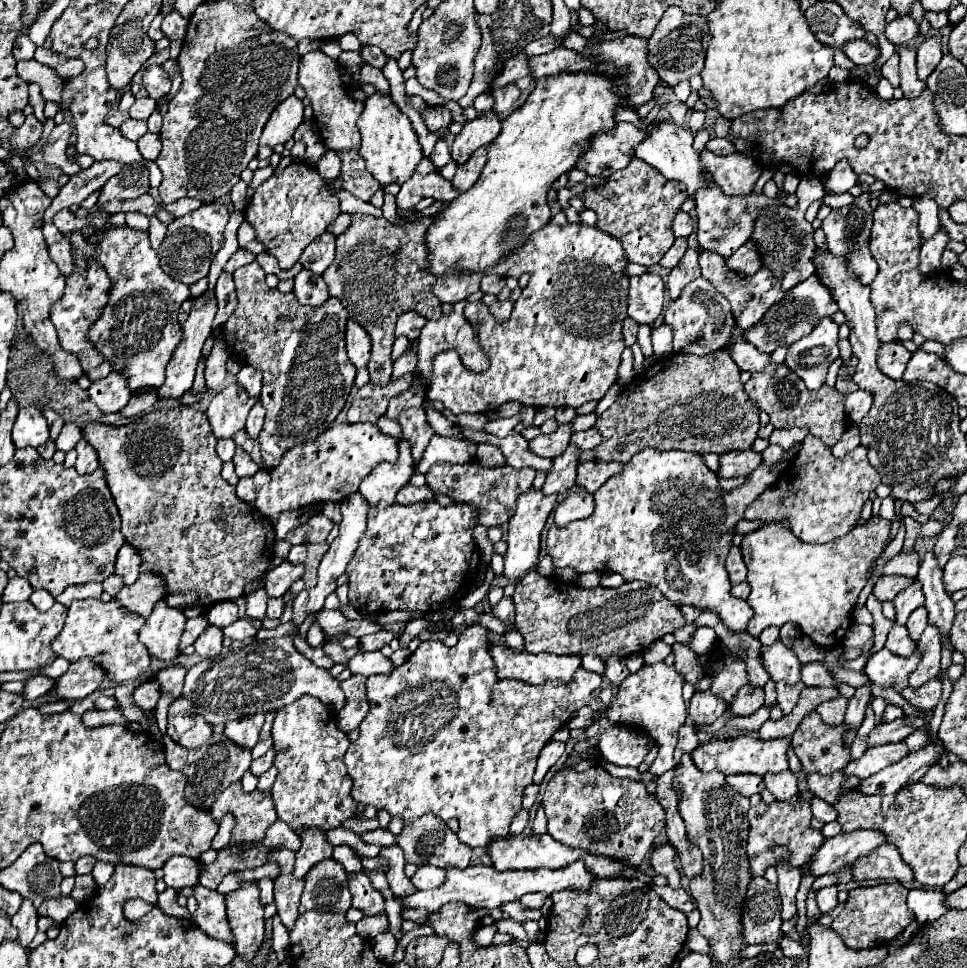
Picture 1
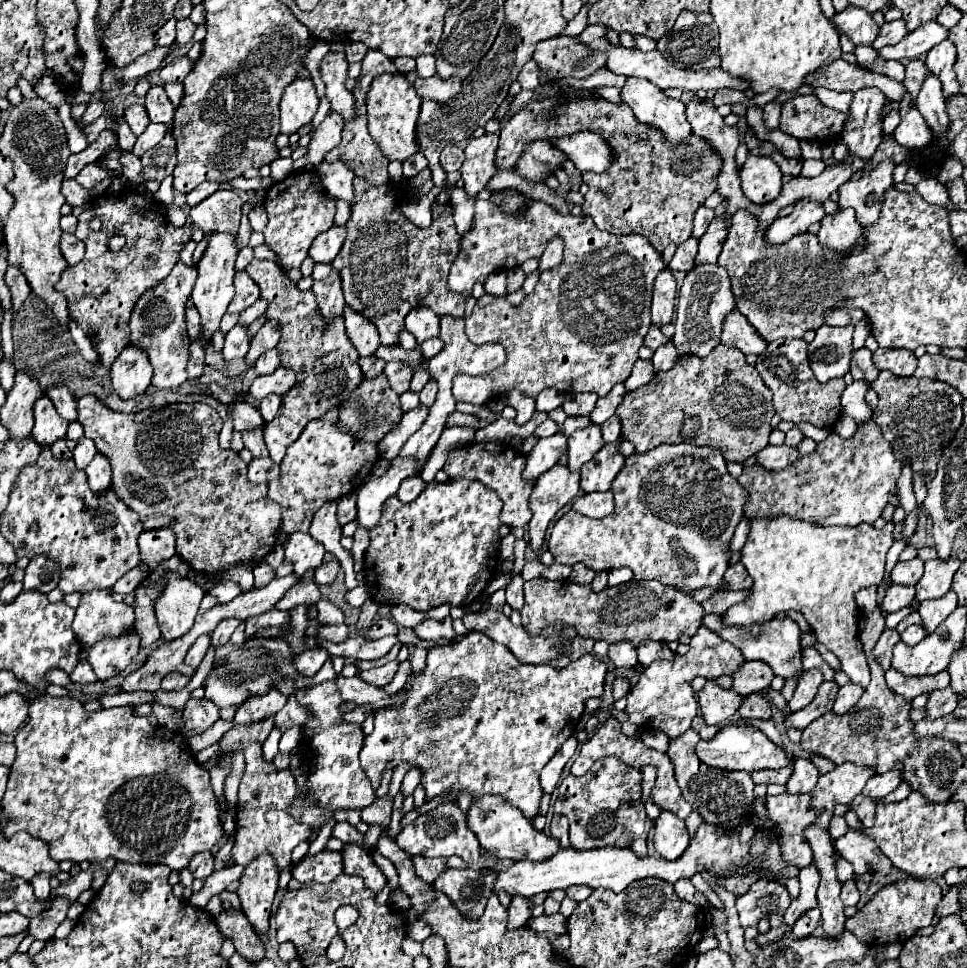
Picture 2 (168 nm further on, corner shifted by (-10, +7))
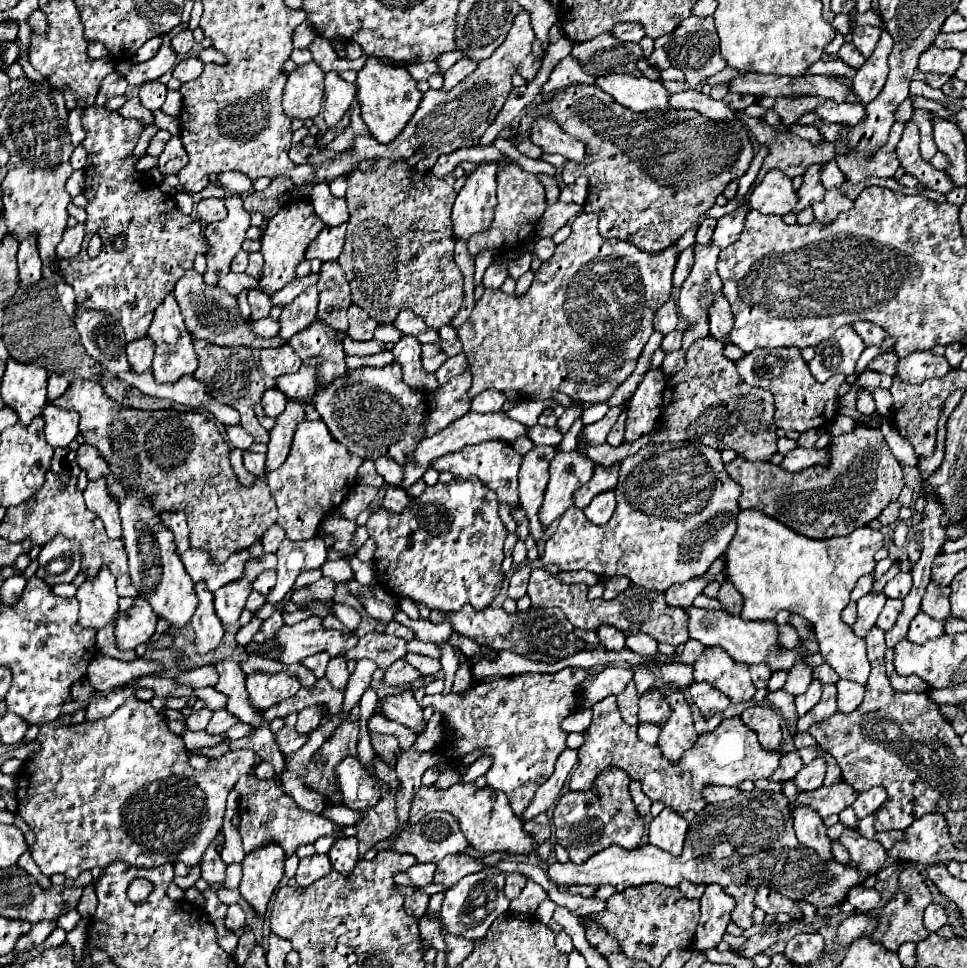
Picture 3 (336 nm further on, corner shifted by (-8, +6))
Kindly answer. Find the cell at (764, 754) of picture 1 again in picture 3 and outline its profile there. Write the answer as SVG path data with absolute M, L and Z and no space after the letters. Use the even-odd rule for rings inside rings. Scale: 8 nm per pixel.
M616 696L604 698L602 702L592 706L592 722L590 728L584 732L584 744L578 750L578 756L580 762L572 772L570 790L592 790L592 784L598 778L598 774L610 766L616 766L624 770L630 776L630 780L638 780L642 784L644 794L652 802L660 800L664 802L664 806L680 814L686 810L700 812L706 806L702 790L708 784L734 786L740 780L756 782L760 778L770 778L780 764L780 754L764 752L760 748L756 732L750 730L738 716L724 718L714 732L700 734L696 744L690 750L686 750L680 760L672 762L664 758L656 744L644 744L636 734L636 726L630 726L622 720L620 710L616 706Z

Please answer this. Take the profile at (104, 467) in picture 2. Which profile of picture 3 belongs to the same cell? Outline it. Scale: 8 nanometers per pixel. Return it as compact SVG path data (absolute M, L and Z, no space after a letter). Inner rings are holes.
M96 480L96 484L88 482L88 488L84 490L84 500L86 500L86 508L92 510L104 522L108 536L122 538L118 508L112 496L108 496L108 488L104 488L104 480Z

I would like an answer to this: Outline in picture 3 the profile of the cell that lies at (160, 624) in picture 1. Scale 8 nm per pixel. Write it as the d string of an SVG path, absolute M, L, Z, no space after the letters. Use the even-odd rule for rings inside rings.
M82 444L76 452L76 464L80 470L88 474L88 480L106 480L106 486L110 490L110 496L118 502L120 508L120 518L122 518L122 530L124 530L124 546L130 562L130 578L134 586L138 588L140 596L144 596L154 612L168 620L172 628L182 628L190 622L192 612L196 612L198 596L194 592L194 582L188 576L180 556L176 554L176 544L174 544L174 534L160 522L160 514L152 510L152 504L148 504L146 494L134 494L128 496L124 490L124 484L110 472L106 460L98 454L98 450L90 444Z

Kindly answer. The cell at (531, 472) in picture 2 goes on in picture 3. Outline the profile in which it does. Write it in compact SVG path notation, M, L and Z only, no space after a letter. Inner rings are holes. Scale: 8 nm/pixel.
M534 446L530 452L524 454L520 474L518 474L520 506L526 512L526 518L530 522L530 536L534 540L542 540L546 532L546 526L540 524L538 512L548 484L548 466L554 454L556 454L556 448L552 446Z

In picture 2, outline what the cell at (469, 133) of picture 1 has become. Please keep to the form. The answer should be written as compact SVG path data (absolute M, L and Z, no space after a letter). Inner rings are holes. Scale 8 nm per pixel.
M484 133L482 137L472 137L464 149L466 161L460 169L464 191L474 197L480 193L494 171L494 151L498 147L498 133Z

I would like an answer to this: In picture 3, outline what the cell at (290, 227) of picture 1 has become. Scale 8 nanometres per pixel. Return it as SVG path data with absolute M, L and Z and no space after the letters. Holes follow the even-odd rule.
M292 200L288 202L270 222L268 228L262 236L262 256L264 256L264 266L258 278L258 286L262 288L262 292L266 292L268 296L272 296L274 292L282 290L290 280L294 280L294 270L296 266L304 260L304 252L308 248L308 244L318 236L320 228L324 228L324 222L316 216L310 200Z

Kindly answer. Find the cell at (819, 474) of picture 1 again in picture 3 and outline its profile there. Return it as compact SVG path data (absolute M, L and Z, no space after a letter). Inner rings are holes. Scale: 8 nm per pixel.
M856 426L850 434L832 438L830 452L832 460L828 466L800 472L788 472L770 462L748 462L736 456L726 464L726 472L730 470L732 478L742 486L738 506L742 510L756 508L812 540L826 540L848 536L878 518L890 502L898 500L904 488L902 466L890 452L880 430Z

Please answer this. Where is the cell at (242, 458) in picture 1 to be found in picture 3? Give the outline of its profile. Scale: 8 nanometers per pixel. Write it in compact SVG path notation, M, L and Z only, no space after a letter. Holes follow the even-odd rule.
M194 340L194 348L198 354L198 368L194 372L194 378L200 380L206 386L206 392L214 396L218 402L232 406L234 410L240 412L242 418L242 428L248 430L256 442L268 444L270 434L264 430L254 414L254 406L260 402L262 394L266 392L264 378L260 374L260 358L258 352L246 346L232 346L232 348L222 348L214 346L206 340Z

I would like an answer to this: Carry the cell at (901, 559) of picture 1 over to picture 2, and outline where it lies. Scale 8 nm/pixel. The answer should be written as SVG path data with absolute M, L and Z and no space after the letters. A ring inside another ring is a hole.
M910 559L910 561L898 561L892 569L892 583L900 585L916 585L916 581L922 577L924 561L922 559Z

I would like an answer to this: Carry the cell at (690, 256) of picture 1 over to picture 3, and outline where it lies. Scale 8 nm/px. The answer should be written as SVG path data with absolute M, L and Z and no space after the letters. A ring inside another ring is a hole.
M744 204L744 206L738 206L732 214L726 214L722 218L718 218L718 226L714 230L712 244L716 244L720 250L734 244L740 238L742 230L744 230L744 220L746 220L746 214L750 210L752 208L748 204Z

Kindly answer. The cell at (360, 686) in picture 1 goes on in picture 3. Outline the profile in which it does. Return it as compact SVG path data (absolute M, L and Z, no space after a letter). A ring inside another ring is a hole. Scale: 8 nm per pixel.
M400 658L386 670L384 682L390 686L404 686L404 684L412 684L418 676L420 672L414 666L410 666L404 658Z

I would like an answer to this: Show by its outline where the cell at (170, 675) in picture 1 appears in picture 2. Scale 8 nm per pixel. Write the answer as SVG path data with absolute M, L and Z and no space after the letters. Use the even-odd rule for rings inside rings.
M202 635L202 637L188 649L184 661L186 661L190 667L198 667L198 665L202 663L202 657L204 657L204 653L206 653L208 647L210 647L210 635Z

